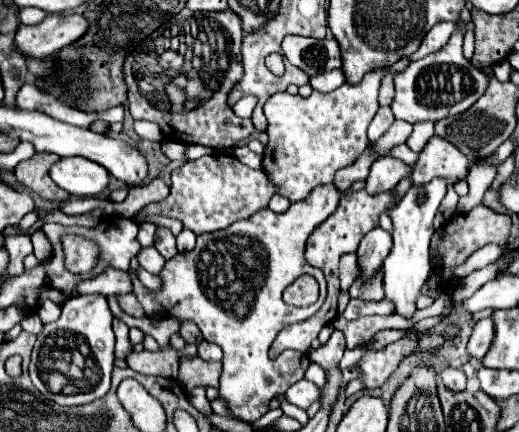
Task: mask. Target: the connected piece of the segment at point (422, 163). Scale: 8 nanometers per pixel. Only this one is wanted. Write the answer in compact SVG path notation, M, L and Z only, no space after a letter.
M433 136L423 148L423 152L419 154L419 160L413 166L411 178L415 186L425 184L439 176L447 178L450 191L447 191L439 208L439 212L443 214L446 210L457 208L459 196L453 186L457 180L463 180L467 176L467 170L469 170L467 156L461 150L457 150L451 142L439 136Z

